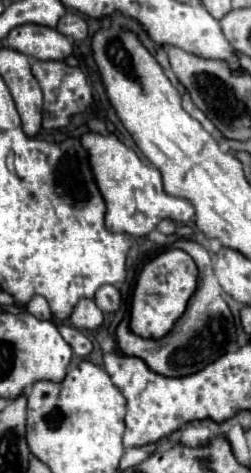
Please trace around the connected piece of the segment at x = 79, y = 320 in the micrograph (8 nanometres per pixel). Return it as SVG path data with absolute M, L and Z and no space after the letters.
M81 298L71 314L71 324L75 328L81 328L81 330L95 330L103 324L103 312L97 308L97 304L93 300L87 300L87 298Z

